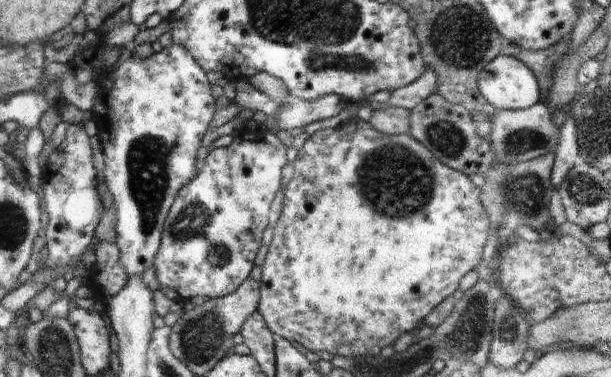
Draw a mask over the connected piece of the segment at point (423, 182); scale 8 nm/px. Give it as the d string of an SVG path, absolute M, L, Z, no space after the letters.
M359 117L352 118L350 121L345 121L340 123L333 128L326 128L316 133L310 134L309 139L304 142L302 148L298 150L296 160L292 163L294 166L294 174L292 180L286 185L286 190L284 191L284 198L281 205L281 214L277 225L273 227L273 237L270 245L268 246L268 253L262 263L262 278L259 281L260 285L260 297L259 297L259 307L258 310L262 313L264 319L267 322L267 326L271 328L274 335L279 335L290 342L298 342L303 347L310 351L328 351L332 355L344 355L344 357L378 357L379 355L384 355L384 351L388 351L388 347L393 347L394 343L400 343L400 339L404 339L404 335L408 335L408 332L413 334L420 331L422 327L425 326L424 319L428 317L428 313L438 305L442 303L446 297L452 295L458 297L461 293L460 283L464 283L464 279L468 279L468 275L472 275L472 271L478 271L485 265L484 261L484 251L488 251L488 235L490 233L490 220L488 219L487 210L484 207L482 200L482 193L480 183L476 183L476 179L472 179L472 175L464 175L464 172L454 171L447 164L440 163L430 152L430 149L424 147L419 140L416 140L413 136L409 134L400 135L386 135L382 133L369 122L361 120Z

